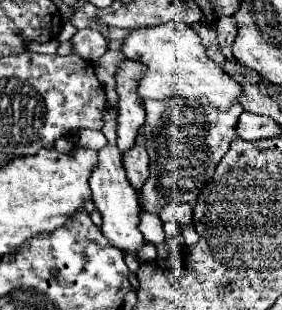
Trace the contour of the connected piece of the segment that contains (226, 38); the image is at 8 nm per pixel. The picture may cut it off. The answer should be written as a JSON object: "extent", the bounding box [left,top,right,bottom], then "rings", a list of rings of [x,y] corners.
{"extent":[217,17,237,61],"rings":[[[219,17],[217,19],[217,35],[219,35],[219,45],[225,53],[225,57],[229,57],[229,61],[235,61],[235,59],[231,59],[233,57],[231,47],[233,47],[235,35],[237,35],[237,21],[233,17]]]}

